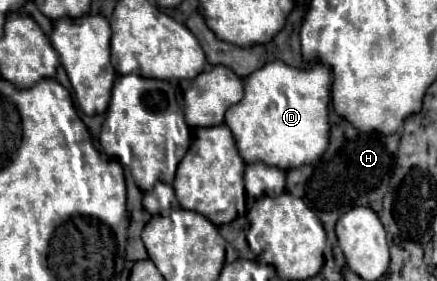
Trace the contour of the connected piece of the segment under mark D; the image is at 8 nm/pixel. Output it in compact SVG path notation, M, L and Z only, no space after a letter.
M274 61L250 73L244 79L244 99L238 105L232 105L226 111L224 123L232 129L238 151L246 163L262 161L264 165L274 165L278 169L296 169L306 163L318 161L328 149L330 137L330 119L328 119L328 103L330 103L330 67L324 63L316 63L310 69L296 69L282 61Z

